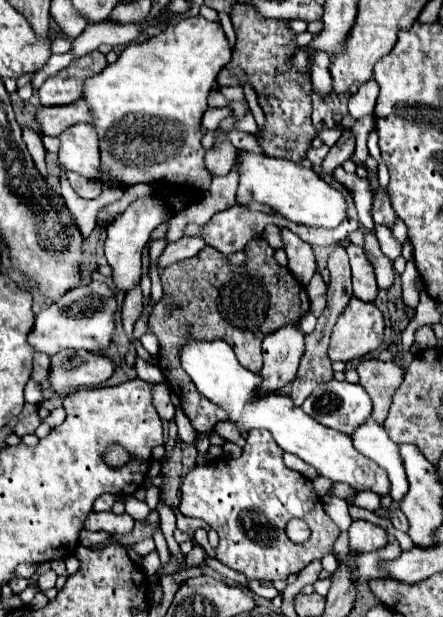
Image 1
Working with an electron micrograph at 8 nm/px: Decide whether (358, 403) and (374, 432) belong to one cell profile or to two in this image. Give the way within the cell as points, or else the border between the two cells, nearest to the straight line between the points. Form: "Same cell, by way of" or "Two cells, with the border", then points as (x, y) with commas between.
Two cells, with the border (351, 435), (360, 425), (362, 425), (362, 423), (365, 423), (365, 420), (368, 420), (371, 416)

